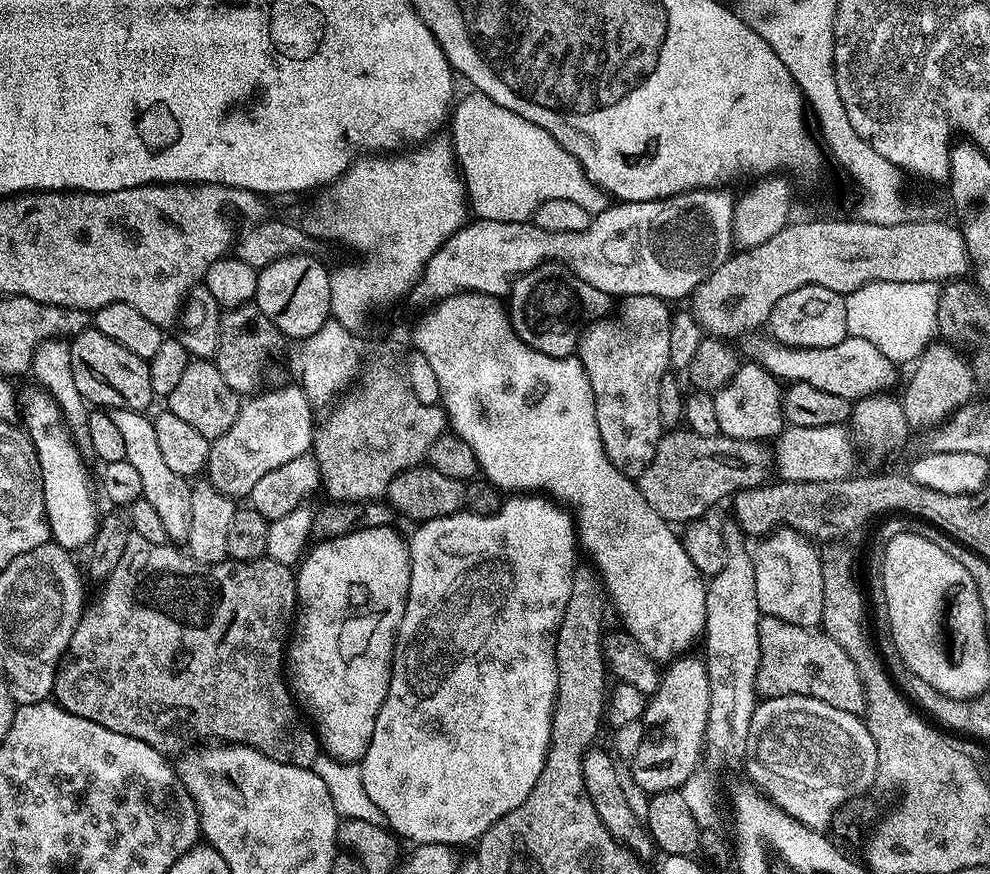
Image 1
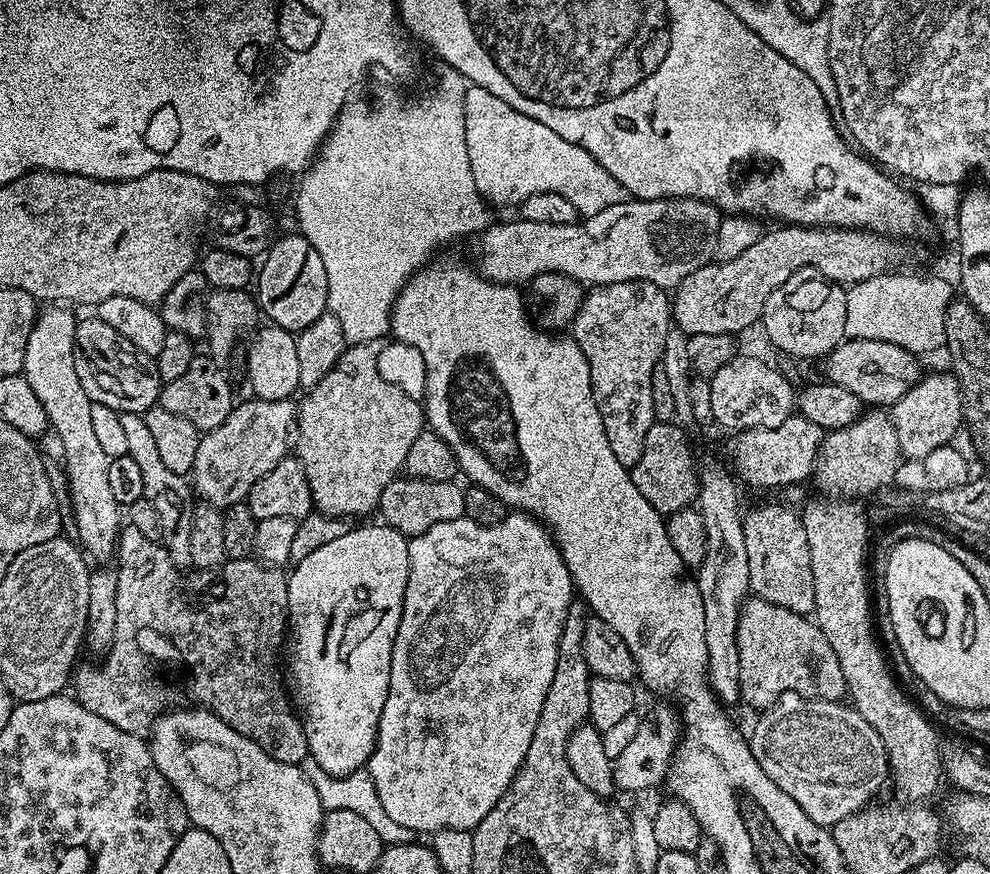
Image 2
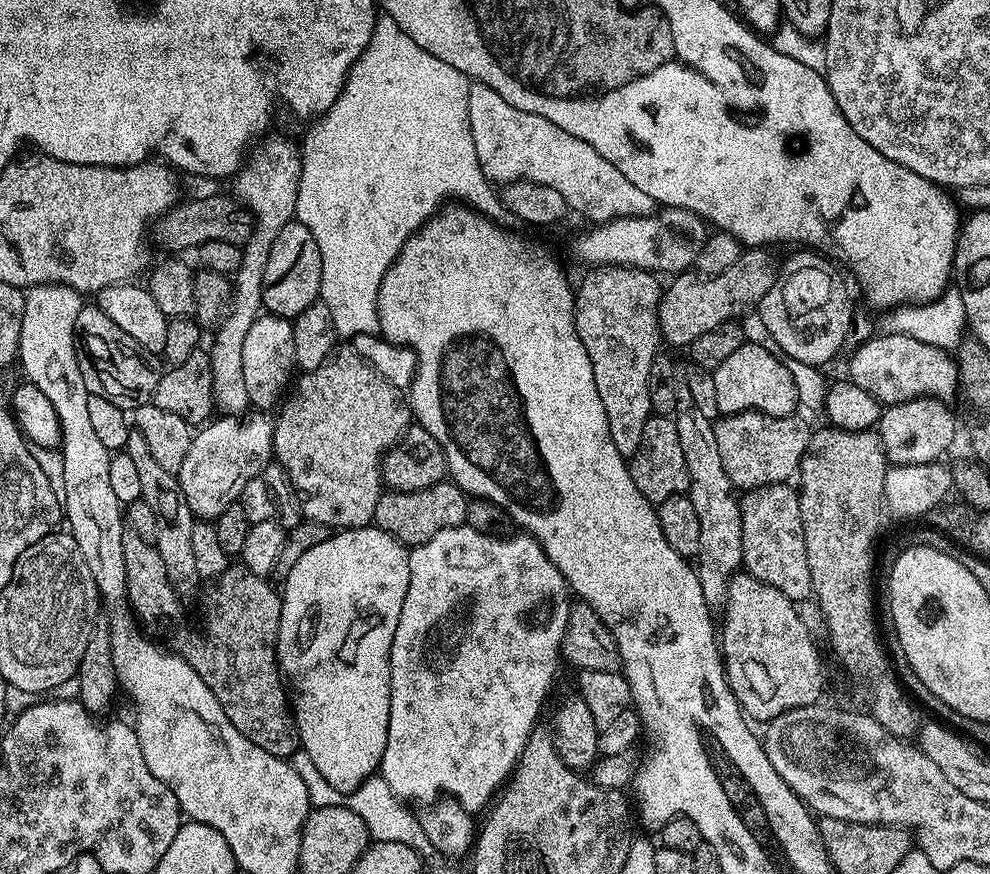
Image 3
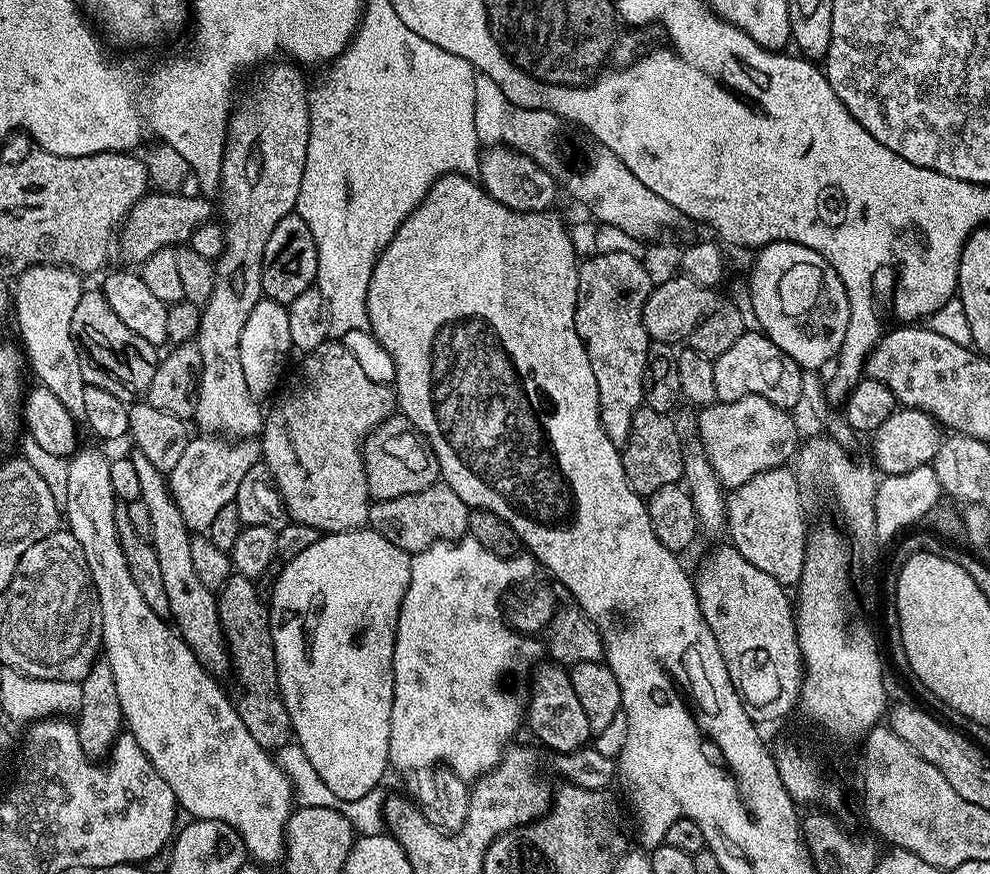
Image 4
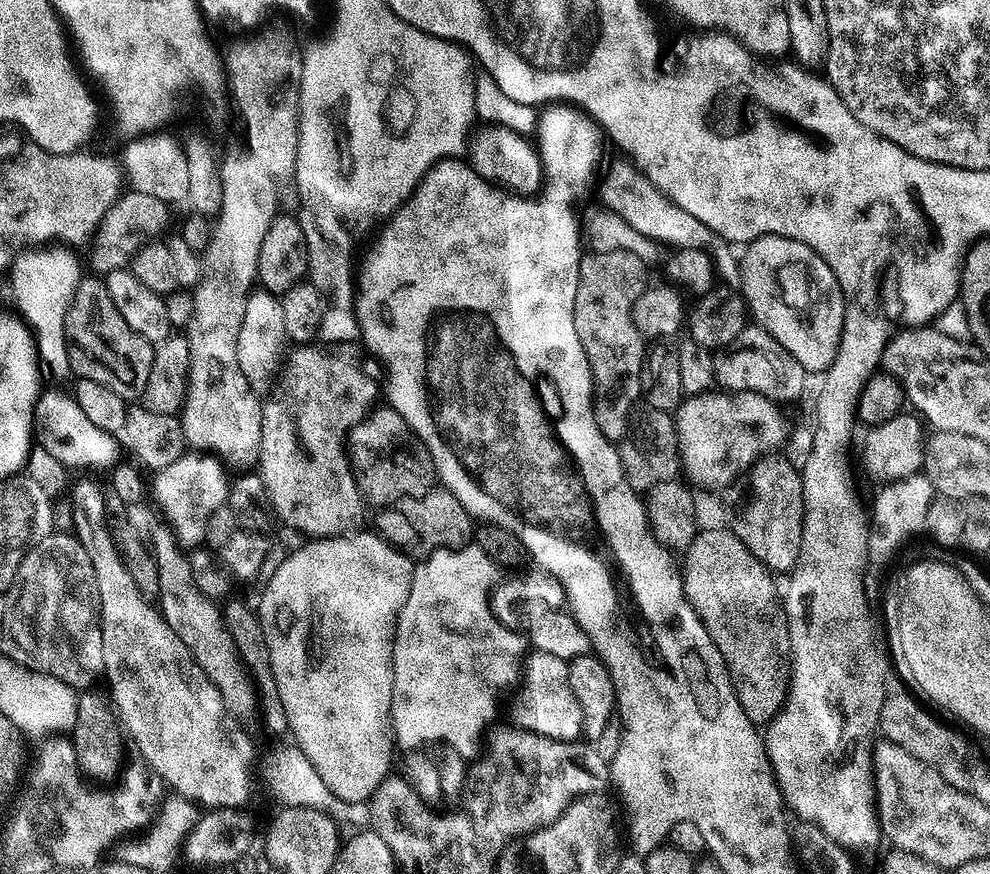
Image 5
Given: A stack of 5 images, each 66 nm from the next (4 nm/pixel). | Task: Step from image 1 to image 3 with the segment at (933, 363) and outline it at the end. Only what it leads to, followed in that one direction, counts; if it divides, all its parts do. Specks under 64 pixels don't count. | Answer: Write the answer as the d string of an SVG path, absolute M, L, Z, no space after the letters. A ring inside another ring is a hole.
M919 396L901 404L889 404L881 411L878 431L884 453L888 456L889 465L901 464L914 466L915 464L934 464L940 456L956 440L956 416L948 409L949 405L942 400L934 400L931 396Z

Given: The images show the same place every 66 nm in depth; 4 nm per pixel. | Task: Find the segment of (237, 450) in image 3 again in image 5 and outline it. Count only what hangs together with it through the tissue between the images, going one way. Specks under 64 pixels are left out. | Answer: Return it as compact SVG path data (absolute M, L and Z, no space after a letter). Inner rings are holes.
M188 450L178 458L178 462L170 462L170 466L155 473L156 481L153 479L150 484L151 499L181 548L196 550L204 544L206 522L210 514L228 499L230 480L224 477L224 472L225 467L211 455Z

